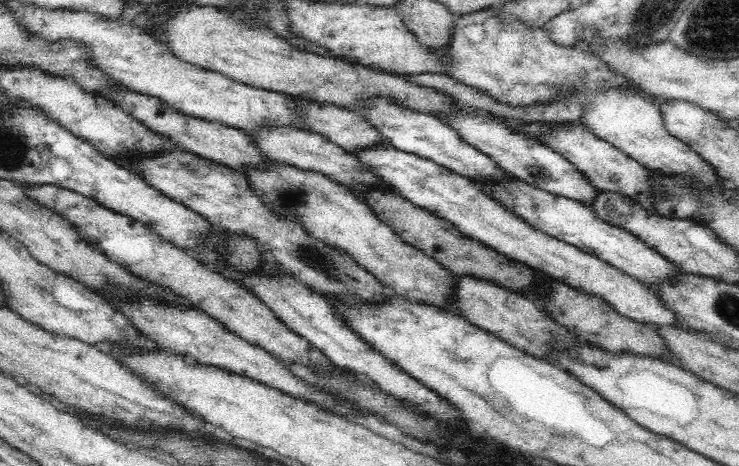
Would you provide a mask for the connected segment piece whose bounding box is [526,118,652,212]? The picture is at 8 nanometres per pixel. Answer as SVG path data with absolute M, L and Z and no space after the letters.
M580 118L574 121L534 121L526 123L542 123L542 130L536 136L536 140L554 152L560 153L597 190L621 192L633 198L646 210L652 211L652 203L650 203L650 200L652 200L652 193L650 193L652 189L648 185L648 169L632 157L626 156L610 143L600 139L592 131L589 131Z

